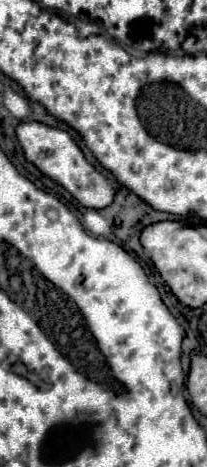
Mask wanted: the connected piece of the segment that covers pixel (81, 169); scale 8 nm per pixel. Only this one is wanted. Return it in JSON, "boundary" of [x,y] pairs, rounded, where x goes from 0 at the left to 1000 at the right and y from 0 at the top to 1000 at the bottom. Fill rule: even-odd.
{"boundary":[[[116,261],[77,274],[77,291],[116,317],[126,338],[232,381],[251,381],[261,390],[280,390],[290,398],[309,398],[396,441],[415,445],[512,445],[541,437],[551,428],[551,403],[522,390],[522,381],[473,368],[396,330],[396,321],[377,317],[377,308],[348,300],[348,291],[319,278],[290,274],[251,274],[222,270],[203,261]]]}

